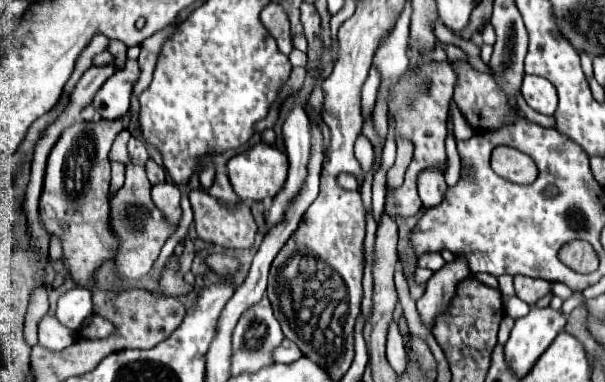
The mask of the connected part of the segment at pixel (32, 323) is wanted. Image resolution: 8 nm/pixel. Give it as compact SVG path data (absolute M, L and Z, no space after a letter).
M40 288L32 294L32 306L28 306L28 314L26 314L26 324L24 324L24 338L30 346L34 346L38 342L36 330L38 330L38 322L46 316L48 312L48 294L46 288Z

